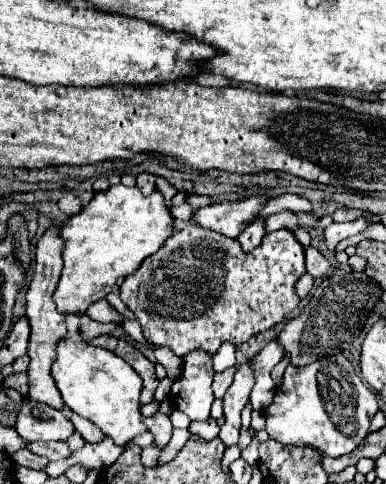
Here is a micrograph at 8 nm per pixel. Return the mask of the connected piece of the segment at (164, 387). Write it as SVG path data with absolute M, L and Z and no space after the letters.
M168 377L162 379L155 391L154 399L161 403L164 399L169 398L172 383Z

